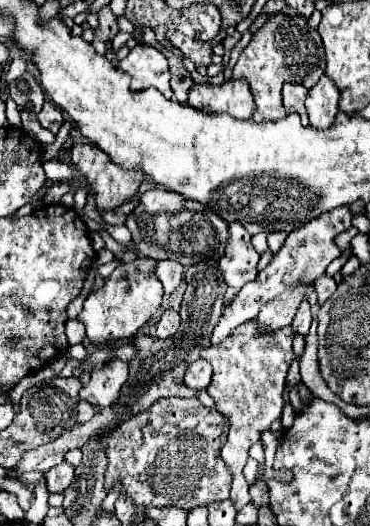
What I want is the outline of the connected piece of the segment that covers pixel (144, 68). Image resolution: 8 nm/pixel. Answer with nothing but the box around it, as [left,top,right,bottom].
[118,45,172,97]

